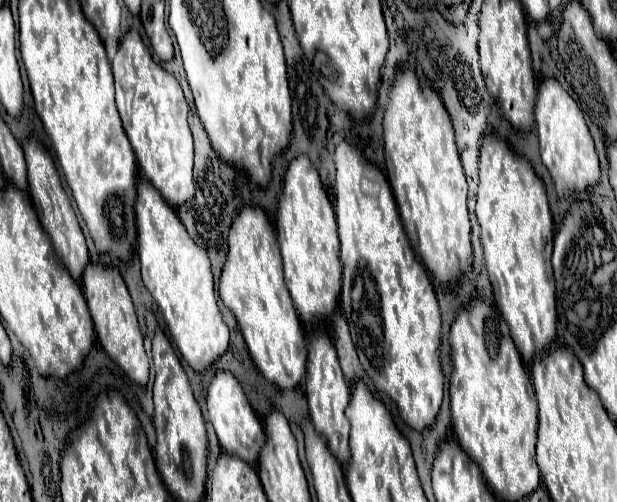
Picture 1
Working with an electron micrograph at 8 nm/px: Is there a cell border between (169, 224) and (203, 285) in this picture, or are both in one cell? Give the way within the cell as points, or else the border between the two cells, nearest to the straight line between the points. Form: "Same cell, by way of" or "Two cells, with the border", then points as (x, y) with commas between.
Same cell, by way of (184, 259)

